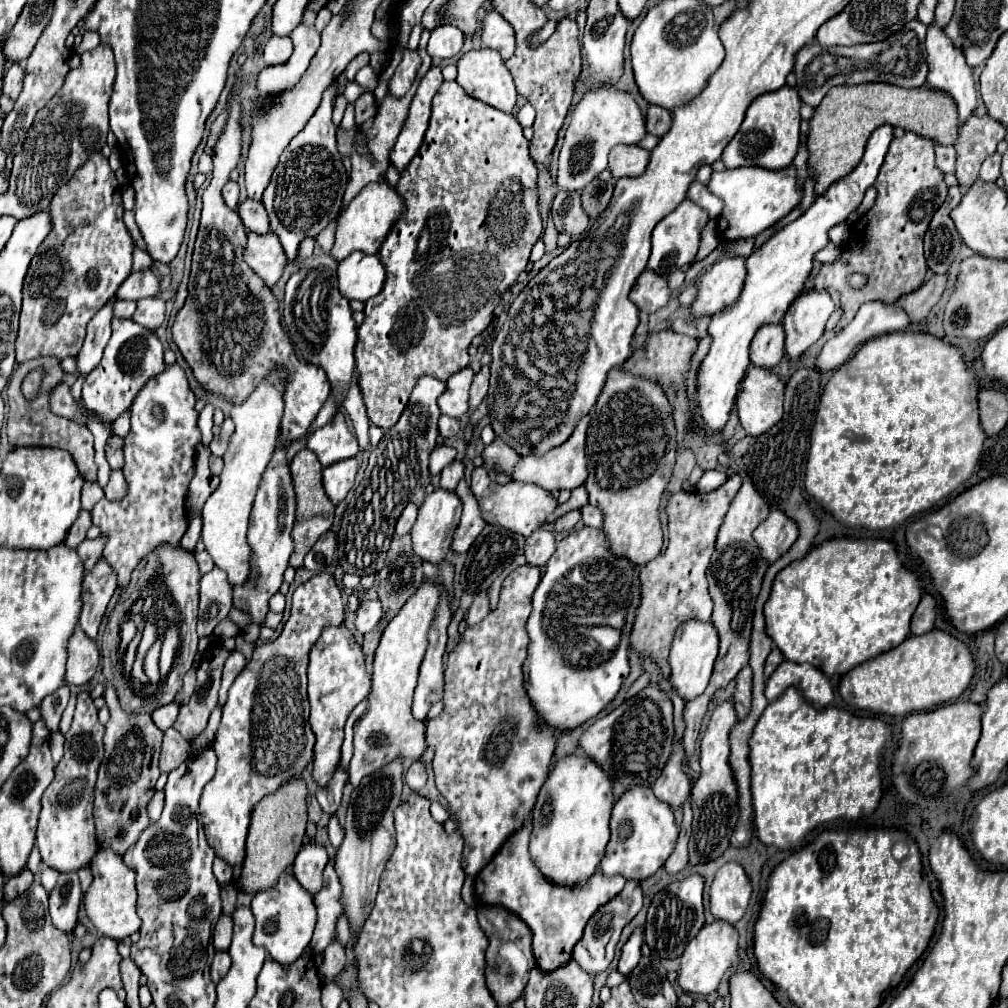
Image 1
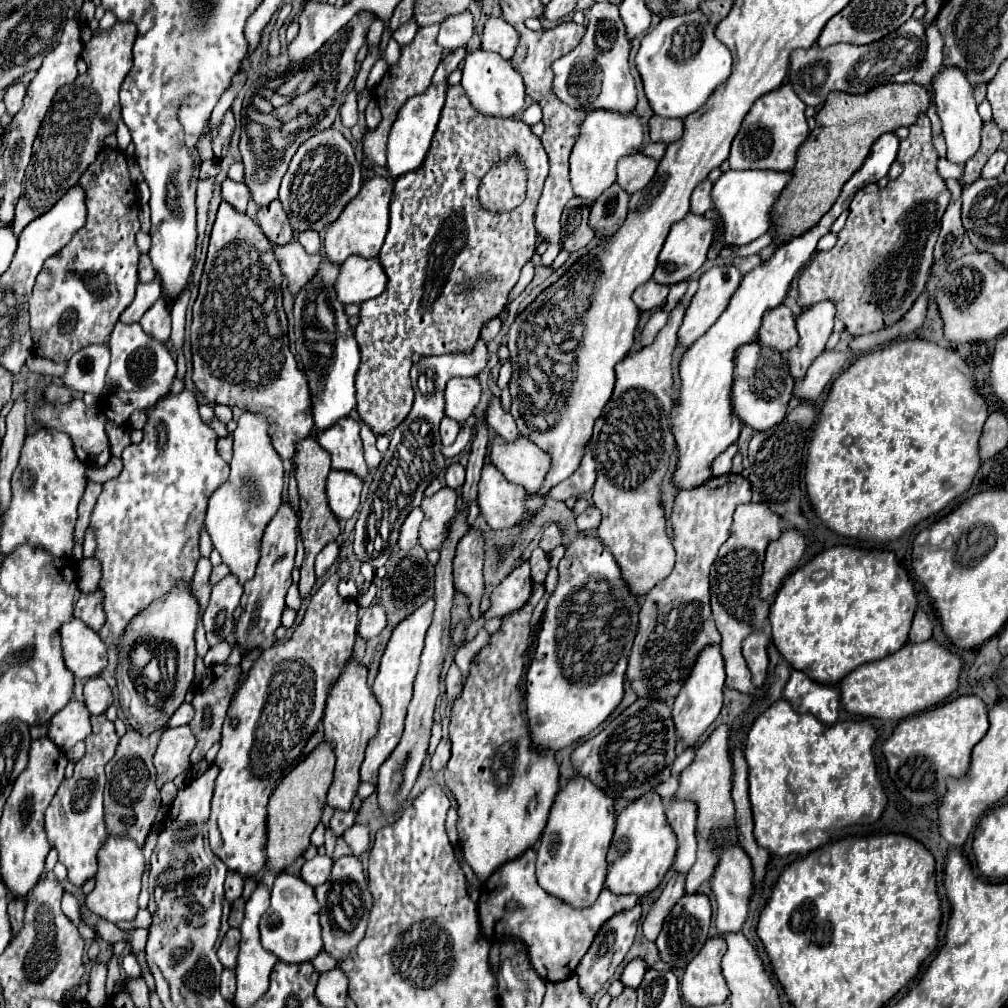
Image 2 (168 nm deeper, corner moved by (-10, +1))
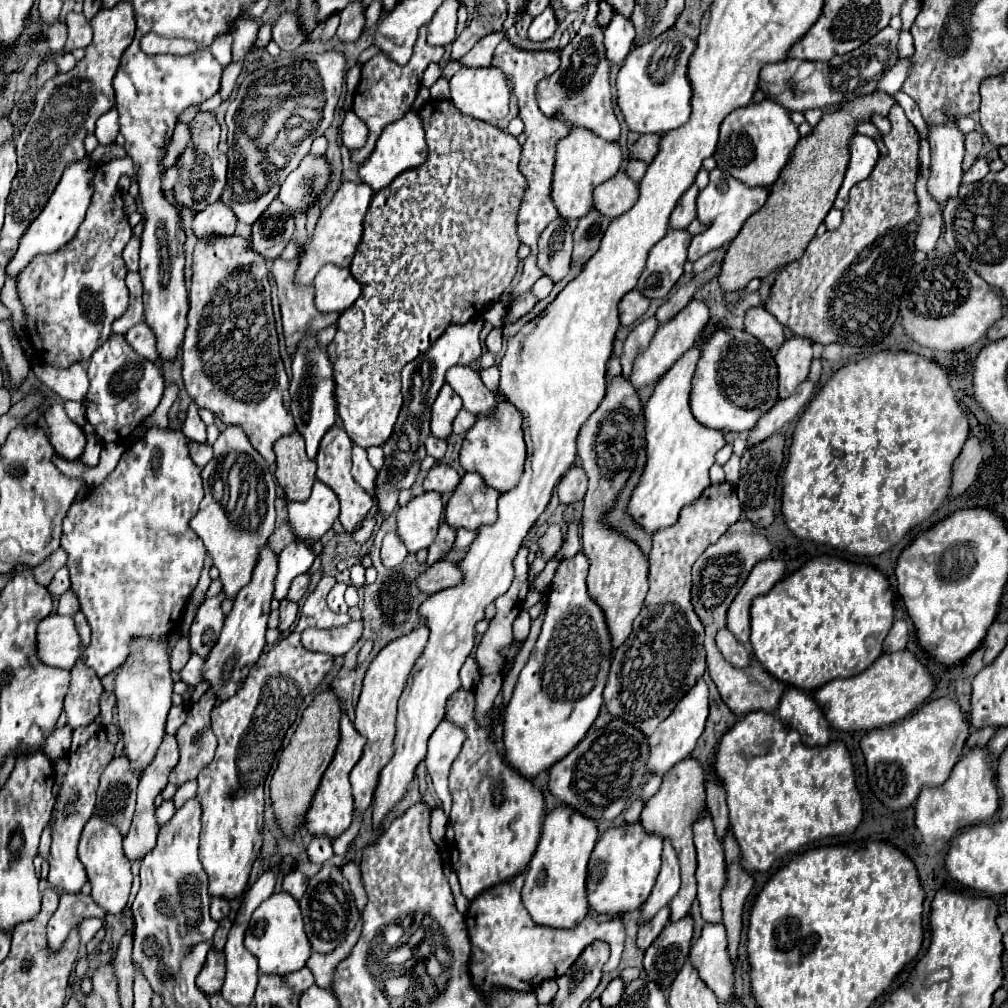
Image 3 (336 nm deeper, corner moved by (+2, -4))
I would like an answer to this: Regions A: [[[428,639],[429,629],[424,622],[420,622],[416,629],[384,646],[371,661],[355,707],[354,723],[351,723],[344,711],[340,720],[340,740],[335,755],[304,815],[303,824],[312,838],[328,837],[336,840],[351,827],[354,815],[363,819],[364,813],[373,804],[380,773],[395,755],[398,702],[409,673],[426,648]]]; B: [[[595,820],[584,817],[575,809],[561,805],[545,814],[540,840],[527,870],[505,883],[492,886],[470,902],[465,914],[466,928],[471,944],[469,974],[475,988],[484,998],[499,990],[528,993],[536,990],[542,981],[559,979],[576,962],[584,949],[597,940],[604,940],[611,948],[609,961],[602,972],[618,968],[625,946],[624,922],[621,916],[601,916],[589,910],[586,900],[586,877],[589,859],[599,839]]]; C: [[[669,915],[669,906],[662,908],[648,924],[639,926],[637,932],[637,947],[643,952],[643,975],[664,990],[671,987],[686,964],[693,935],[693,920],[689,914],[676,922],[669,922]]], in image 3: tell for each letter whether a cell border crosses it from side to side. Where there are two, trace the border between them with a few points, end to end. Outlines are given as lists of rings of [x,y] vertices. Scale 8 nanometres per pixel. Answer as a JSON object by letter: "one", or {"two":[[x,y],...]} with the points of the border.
{"A":{"two":[[353,723],[365,740],[361,757],[349,772],[348,778],[355,814]]},"B":{"two":[[525,872],[521,903],[537,924],[571,928],[589,910]]},"C":{"two":[[669,922],[645,949],[645,952]]}}

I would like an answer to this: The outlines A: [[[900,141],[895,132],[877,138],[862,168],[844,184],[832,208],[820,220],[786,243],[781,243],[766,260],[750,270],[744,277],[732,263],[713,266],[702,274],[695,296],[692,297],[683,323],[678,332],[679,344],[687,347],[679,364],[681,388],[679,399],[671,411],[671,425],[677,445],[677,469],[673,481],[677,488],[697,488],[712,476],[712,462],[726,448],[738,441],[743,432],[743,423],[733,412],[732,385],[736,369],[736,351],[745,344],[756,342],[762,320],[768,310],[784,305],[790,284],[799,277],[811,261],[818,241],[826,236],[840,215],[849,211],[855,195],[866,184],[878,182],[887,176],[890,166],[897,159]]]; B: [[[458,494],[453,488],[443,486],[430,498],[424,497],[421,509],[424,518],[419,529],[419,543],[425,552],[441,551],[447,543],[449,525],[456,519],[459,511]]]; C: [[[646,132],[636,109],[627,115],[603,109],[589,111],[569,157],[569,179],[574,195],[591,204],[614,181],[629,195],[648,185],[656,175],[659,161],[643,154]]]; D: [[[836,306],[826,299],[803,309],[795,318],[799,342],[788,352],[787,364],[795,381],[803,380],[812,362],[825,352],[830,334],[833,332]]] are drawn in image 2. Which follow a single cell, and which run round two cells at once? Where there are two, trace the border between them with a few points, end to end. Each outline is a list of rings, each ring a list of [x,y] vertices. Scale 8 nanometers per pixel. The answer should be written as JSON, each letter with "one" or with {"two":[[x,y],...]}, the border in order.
{"A":{"two":[[743,277],[725,308],[707,329],[687,347]]},"B":"one","C":{"two":[[641,150],[624,155],[616,163],[615,180]]},"D":"one"}

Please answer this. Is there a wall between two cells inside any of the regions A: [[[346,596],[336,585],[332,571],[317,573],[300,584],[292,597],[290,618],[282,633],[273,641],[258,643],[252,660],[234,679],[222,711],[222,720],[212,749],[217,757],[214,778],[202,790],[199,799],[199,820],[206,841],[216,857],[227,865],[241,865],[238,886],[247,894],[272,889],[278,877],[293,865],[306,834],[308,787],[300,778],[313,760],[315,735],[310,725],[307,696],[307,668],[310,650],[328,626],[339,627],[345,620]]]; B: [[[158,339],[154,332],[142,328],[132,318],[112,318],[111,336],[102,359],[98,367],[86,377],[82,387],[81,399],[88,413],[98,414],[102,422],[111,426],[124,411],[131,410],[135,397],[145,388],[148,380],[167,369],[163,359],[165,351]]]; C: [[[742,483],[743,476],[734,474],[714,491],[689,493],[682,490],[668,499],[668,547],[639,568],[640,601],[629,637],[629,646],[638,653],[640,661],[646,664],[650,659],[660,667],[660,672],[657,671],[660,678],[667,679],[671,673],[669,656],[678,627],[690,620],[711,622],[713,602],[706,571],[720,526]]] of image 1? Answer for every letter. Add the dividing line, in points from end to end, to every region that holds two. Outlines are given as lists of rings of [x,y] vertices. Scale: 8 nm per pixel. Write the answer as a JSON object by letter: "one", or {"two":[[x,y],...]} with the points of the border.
{"A":{"two":[[299,778],[294,777],[285,781],[273,792],[266,794],[251,810],[242,865]]},"B":"one","C":"one"}

